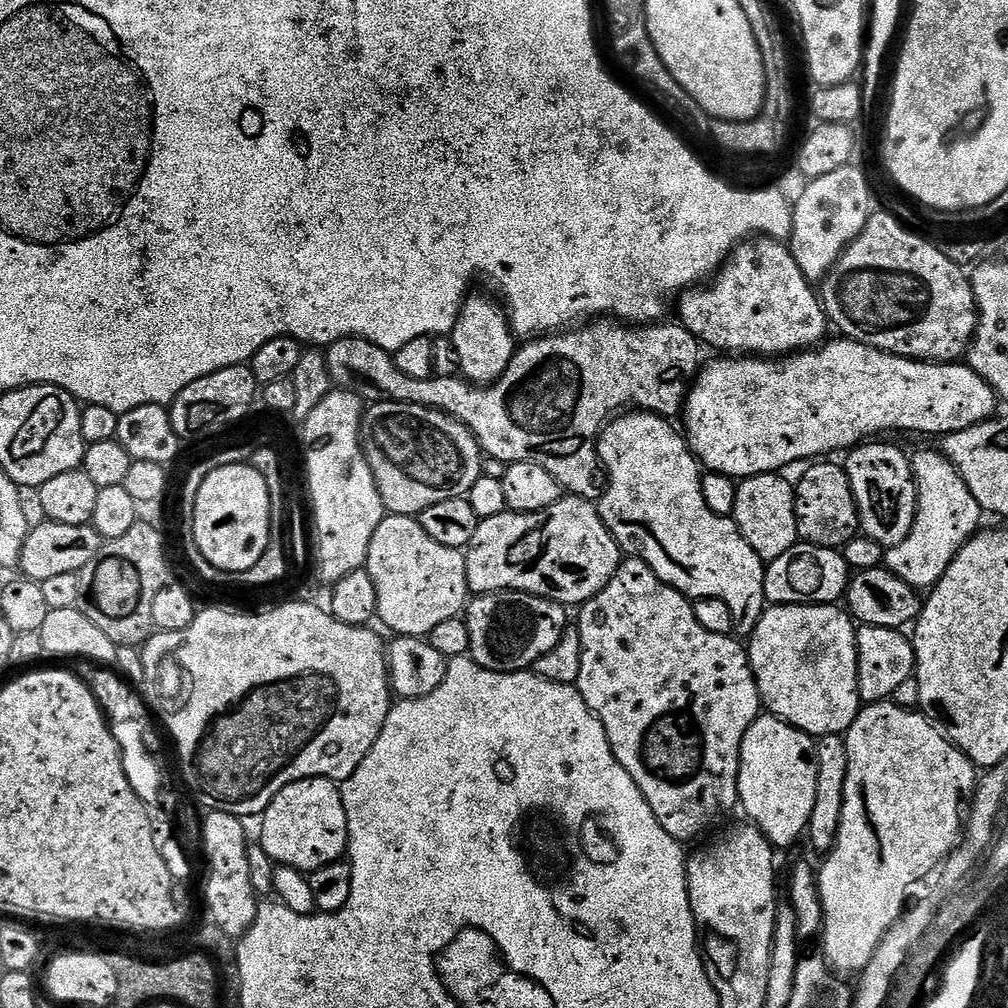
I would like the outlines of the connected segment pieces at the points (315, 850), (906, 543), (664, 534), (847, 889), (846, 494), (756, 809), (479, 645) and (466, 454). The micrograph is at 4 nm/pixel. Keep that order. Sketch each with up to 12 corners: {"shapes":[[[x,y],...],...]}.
{"shapes":[[[319,776],[270,802],[258,842],[310,874],[345,859],[340,784]],[[943,451],[911,453],[916,521],[883,567],[931,590],[981,527]],[[628,410],[596,441],[600,517],[625,557],[733,633],[765,561],[706,506],[671,419]],[[861,707],[818,868],[858,974],[962,835],[978,769],[923,712]],[[816,462],[796,489],[801,541],[843,549],[861,531],[847,471]],[[757,716],[738,804],[773,849],[807,833],[816,740]],[[525,592],[467,605],[479,668],[531,669],[562,638],[565,605]],[[365,407],[360,445],[384,511],[467,497],[474,434],[433,408]]]}

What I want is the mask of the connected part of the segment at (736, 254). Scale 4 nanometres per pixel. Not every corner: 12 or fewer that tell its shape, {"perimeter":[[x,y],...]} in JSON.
{"perimeter":[[749,238],[679,323],[717,353],[783,358],[830,325],[787,243]]}

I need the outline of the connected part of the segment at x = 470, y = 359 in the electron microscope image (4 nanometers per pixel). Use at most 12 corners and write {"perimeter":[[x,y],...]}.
{"perimeter":[[469,295],[450,333],[460,376],[502,378],[518,347],[507,311]]}

